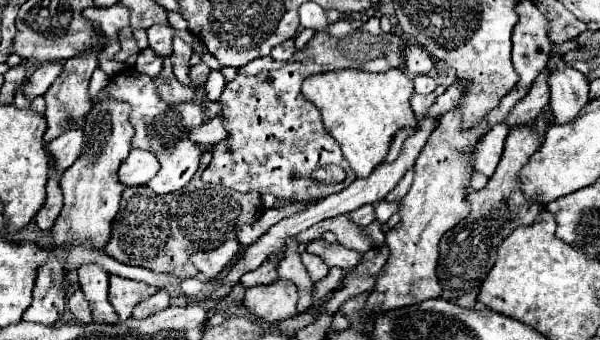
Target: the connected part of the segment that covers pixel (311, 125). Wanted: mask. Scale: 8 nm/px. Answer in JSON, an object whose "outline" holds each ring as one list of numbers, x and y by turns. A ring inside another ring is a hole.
{"outline":[[371,17,363,27,355,29,341,19,331,23,323,33,315,33,303,51,297,51,289,61,259,57,241,67,233,81,227,81,221,95,229,137,213,145,213,159,205,169,205,183,221,183,229,189,247,193,273,193,279,199,311,201,339,193,351,185,357,175,343,159,337,141,325,131,319,110,301,95,305,77,335,69,363,69,385,73,405,65,405,41,395,33,383,33,377,17],[325,165,339,165,347,171,341,183,319,183,311,175]]}

